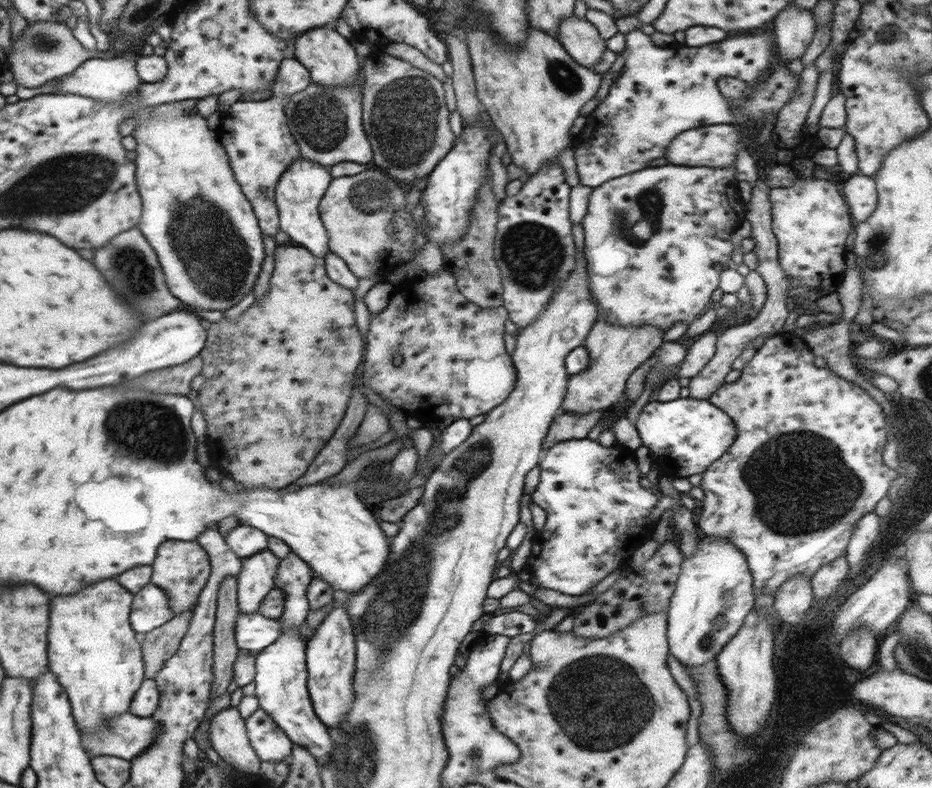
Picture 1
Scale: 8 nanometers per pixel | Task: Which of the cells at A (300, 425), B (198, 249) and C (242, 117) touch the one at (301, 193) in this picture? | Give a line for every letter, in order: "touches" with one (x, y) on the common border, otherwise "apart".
A: touches (307, 249)
B: apart
C: touches (274, 190)

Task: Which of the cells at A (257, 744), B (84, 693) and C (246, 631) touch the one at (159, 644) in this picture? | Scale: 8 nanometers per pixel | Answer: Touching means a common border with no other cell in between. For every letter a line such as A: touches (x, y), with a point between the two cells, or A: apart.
A: apart
B: touches (142, 657)
C: apart

